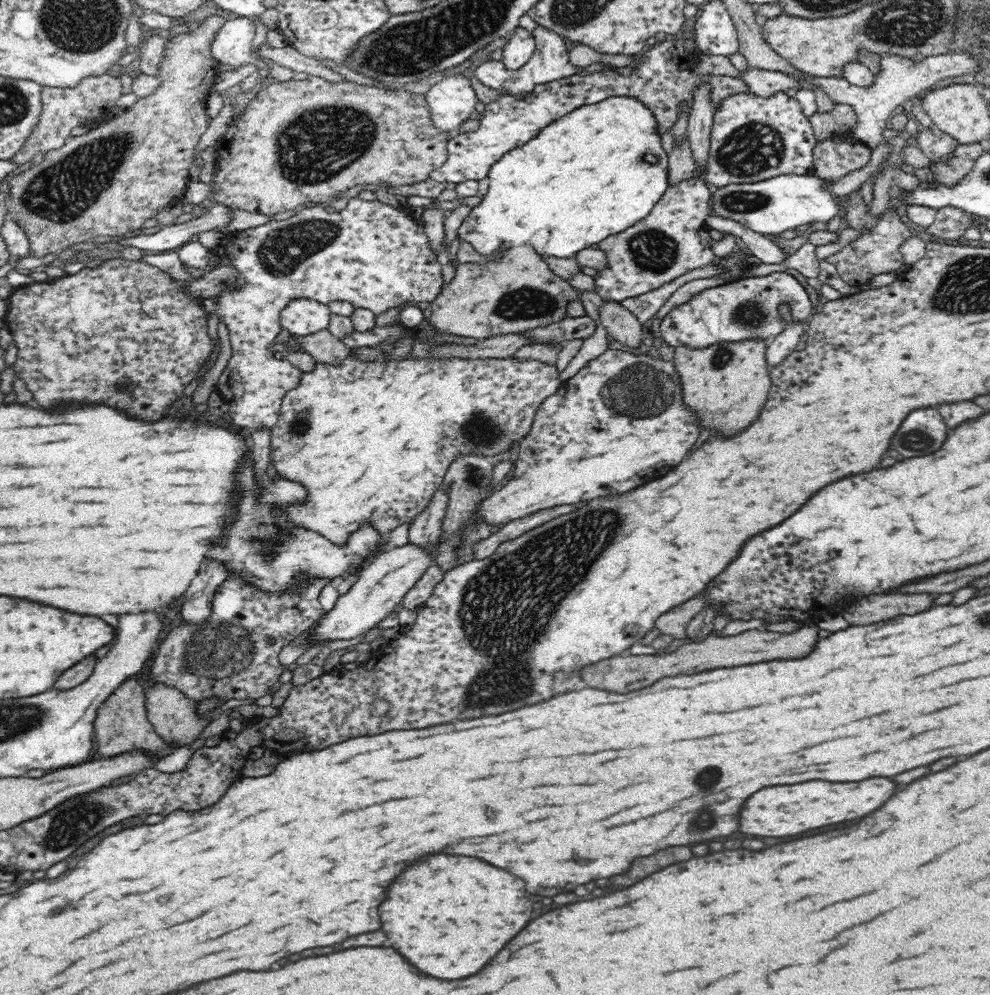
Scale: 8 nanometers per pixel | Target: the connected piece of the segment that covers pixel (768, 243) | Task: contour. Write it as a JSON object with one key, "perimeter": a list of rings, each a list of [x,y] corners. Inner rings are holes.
{"perimeter":[[[708,214],[705,220],[707,226],[715,228],[724,233],[732,233],[741,240],[741,244],[748,248],[750,254],[756,256],[761,263],[764,264],[780,264],[784,262],[788,253],[786,250],[779,246],[779,243],[769,239],[767,235],[754,232],[739,222],[733,220],[724,220],[718,218],[713,214]]]}

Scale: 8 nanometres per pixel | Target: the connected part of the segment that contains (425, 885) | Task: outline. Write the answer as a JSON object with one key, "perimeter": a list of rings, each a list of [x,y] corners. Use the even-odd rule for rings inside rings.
{"perimeter":[[[426,854],[404,868],[386,888],[386,900],[378,906],[382,930],[390,944],[402,952],[422,972],[436,978],[466,978],[482,970],[482,966],[496,956],[508,940],[512,940],[532,918],[532,902],[524,890],[524,882],[474,856],[458,854]]]}

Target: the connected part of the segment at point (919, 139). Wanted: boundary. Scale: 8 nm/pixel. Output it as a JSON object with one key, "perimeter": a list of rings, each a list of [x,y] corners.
{"perimeter":[[[934,124],[926,127],[922,126],[914,137],[917,147],[930,162],[928,168],[932,162],[948,160],[959,145],[958,140],[938,129]]]}

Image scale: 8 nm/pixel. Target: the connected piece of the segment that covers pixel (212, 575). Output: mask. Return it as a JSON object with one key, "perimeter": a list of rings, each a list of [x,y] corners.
{"perimeter":[[[208,562],[202,566],[198,578],[190,584],[184,594],[180,620],[186,624],[202,624],[210,616],[210,606],[216,588],[226,580],[226,570],[218,562]]]}

